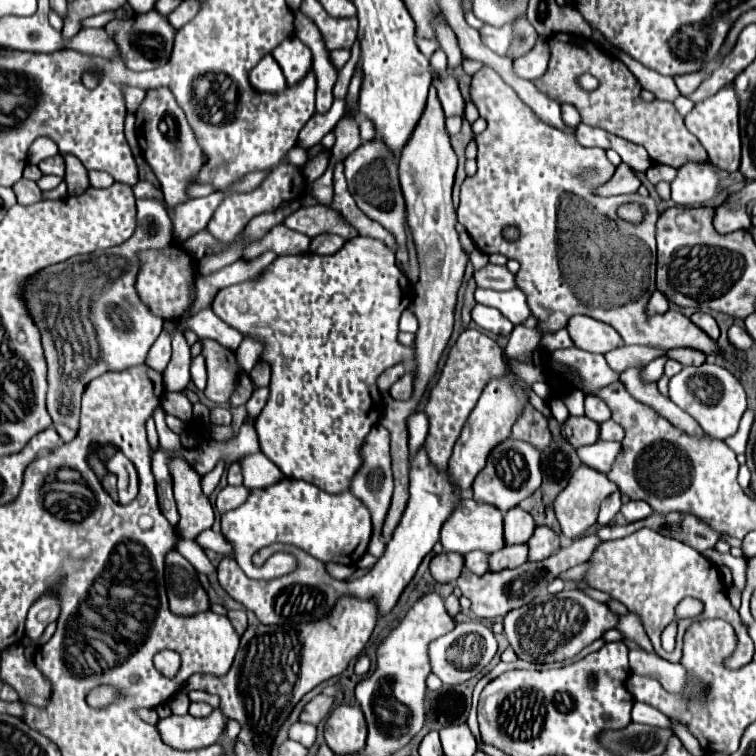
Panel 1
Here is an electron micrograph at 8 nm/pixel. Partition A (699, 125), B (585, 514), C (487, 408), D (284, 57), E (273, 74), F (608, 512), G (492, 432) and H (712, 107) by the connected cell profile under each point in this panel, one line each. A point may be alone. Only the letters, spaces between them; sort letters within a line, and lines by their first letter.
A H
B
C G
D
E
F

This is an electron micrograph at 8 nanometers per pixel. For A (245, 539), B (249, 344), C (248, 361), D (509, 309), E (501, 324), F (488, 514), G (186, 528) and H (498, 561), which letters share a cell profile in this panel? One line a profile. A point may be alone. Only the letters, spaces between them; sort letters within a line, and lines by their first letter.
A
B C
D
E
F
G
H

